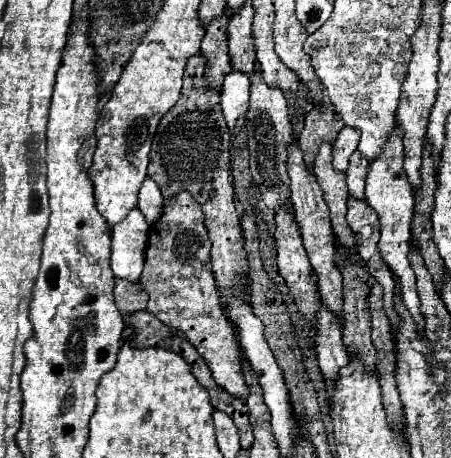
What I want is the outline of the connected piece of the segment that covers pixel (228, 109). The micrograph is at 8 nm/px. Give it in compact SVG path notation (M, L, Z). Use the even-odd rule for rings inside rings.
M232 70L224 80L224 88L222 88L222 96L220 96L222 112L224 112L232 140L234 140L234 130L236 130L238 118L242 118L248 110L248 102L250 102L248 92L250 92L250 78L242 72Z

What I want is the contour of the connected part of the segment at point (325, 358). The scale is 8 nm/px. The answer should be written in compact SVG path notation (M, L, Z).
M324 306L318 312L318 338L316 352L326 386L336 386L338 372L350 362L350 356L342 344L342 324Z

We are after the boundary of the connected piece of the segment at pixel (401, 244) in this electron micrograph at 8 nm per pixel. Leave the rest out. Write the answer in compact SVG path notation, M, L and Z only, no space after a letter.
M394 128L382 156L374 160L368 168L368 178L366 178L366 202L372 206L372 210L378 214L380 220L380 242L378 250L382 260L388 264L392 274L398 278L402 286L402 300L406 308L412 312L412 318L416 322L418 334L422 336L424 330L424 316L420 312L420 298L416 294L416 276L410 266L408 254L410 254L410 226L412 226L412 214L414 214L414 194L408 184L406 172L402 168L404 160L404 146L402 146L402 132Z

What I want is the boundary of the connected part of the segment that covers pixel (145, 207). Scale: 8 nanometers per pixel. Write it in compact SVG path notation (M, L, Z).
M146 178L140 188L138 208L144 212L144 218L148 220L148 224L154 224L162 216L162 206L164 206L164 200L162 200L158 184L154 184L154 180Z

